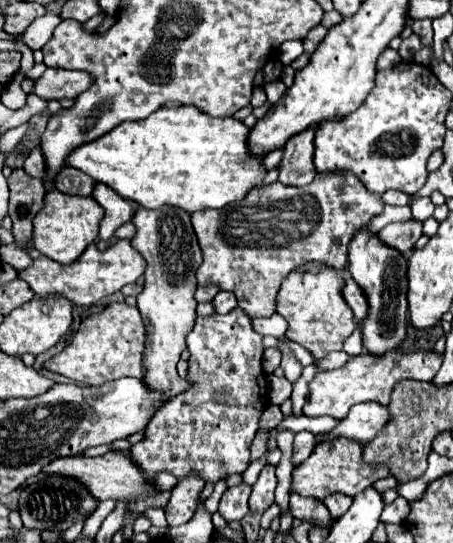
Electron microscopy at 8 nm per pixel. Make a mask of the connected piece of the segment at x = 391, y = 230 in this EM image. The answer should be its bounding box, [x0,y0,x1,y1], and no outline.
[378,219,422,255]

